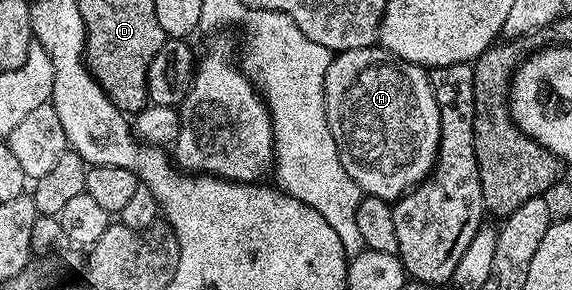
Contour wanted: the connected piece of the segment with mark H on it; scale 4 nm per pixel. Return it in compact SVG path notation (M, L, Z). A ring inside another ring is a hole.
M381 47L344 50L331 60L328 75L324 75L324 103L330 130L339 141L340 163L363 194L393 203L430 176L438 160L442 128L438 100L432 95L430 74L423 66L393 57Z

